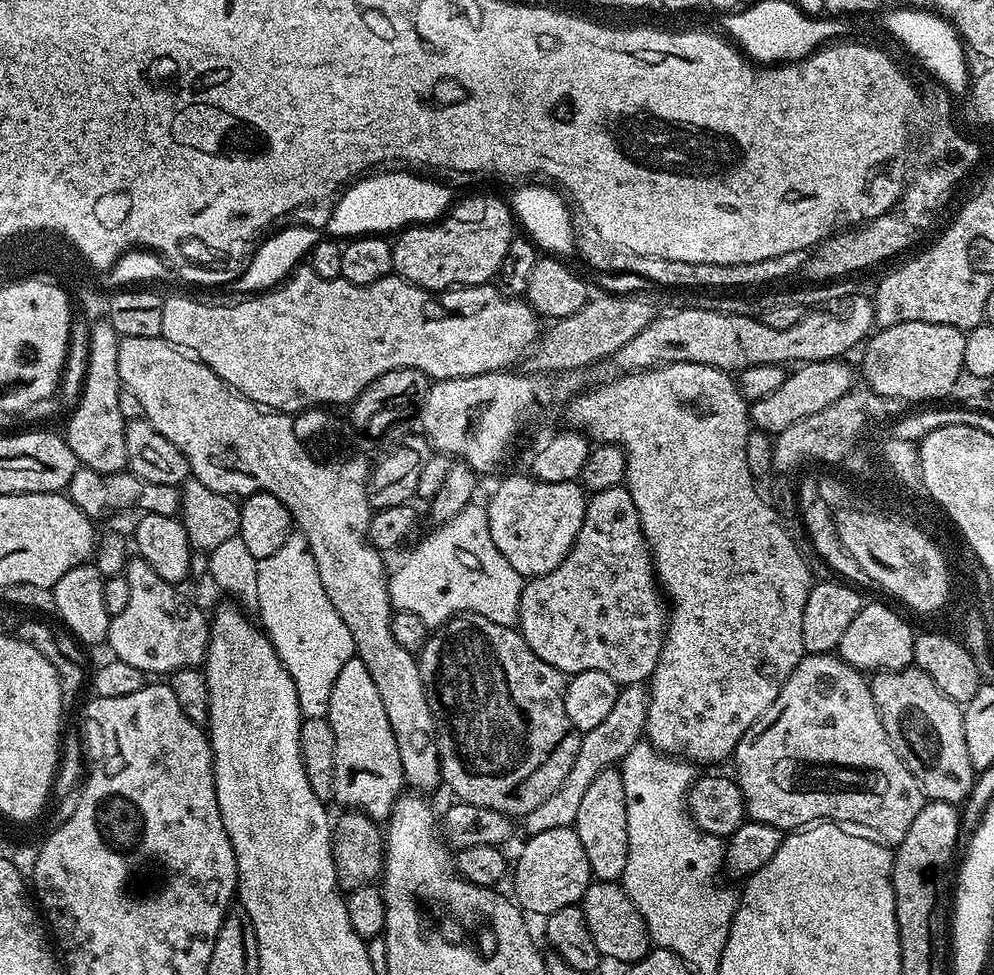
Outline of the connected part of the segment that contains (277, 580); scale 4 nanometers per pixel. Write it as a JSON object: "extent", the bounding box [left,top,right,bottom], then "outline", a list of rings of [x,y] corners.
{"extent":[257,531,356,718],"outline":[[[292,531],[270,558],[258,560],[257,568],[259,623],[294,682],[300,715],[325,718],[334,681],[342,666],[356,655],[354,638],[350,638],[346,622],[338,618],[338,610],[334,610],[330,598],[326,598],[314,554],[310,554],[310,546],[300,531]]]}

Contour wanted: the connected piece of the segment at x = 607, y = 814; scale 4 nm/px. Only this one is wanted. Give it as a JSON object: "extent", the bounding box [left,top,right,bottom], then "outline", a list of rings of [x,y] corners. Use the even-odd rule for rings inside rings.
{"extent":[574,767,628,881],"outline":[[[615,767],[602,770],[586,789],[574,823],[582,850],[590,862],[590,870],[596,880],[619,881],[628,861],[628,831],[626,830],[626,794],[624,779]]]}

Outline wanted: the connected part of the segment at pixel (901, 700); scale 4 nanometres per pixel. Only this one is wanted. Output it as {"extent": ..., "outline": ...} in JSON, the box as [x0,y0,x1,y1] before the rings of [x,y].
{"extent":[870,666,974,806],"outline":[[[909,666],[896,672],[877,671],[870,680],[882,726],[892,748],[914,774],[928,800],[960,806],[971,792],[974,769],[966,750],[964,709],[951,700],[922,669]]]}

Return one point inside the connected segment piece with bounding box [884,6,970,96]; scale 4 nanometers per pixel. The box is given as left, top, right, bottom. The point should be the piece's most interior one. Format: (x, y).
(931, 39)

